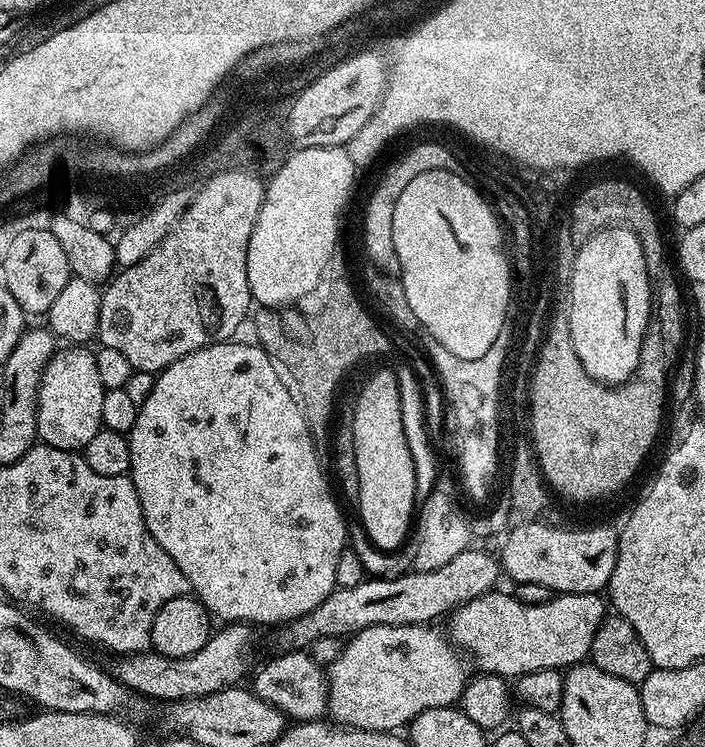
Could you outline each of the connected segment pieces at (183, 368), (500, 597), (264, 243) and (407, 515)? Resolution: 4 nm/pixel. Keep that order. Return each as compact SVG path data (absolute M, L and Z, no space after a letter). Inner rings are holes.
M225 342L211 344L202 350L194 350L178 362L156 376L153 390L140 407L136 409L136 421L132 431L127 433L130 446L130 475L138 502L142 506L142 514L154 542L174 558L174 566L182 570L188 579L188 587L213 617L220 622L233 624L268 624L279 626L296 620L302 614L310 614L314 606L326 602L336 586L334 574L338 570L338 558L342 558L344 549L349 543L348 528L344 525L344 516L332 497L332 488L324 477L324 468L320 465L320 456L316 453L317 441L312 439L306 418L298 406L298 402L284 385L282 375L276 363L268 357L268 353L259 343L236 344Z
M493 590L466 602L460 608L454 609L447 617L446 635L457 649L463 650L469 657L476 659L481 673L492 672L495 676L505 678L519 678L530 674L534 670L547 668L567 669L569 666L579 664L589 659L594 642L594 634L598 634L598 626L604 621L606 615L606 600L603 595L595 592L586 594L553 595L551 600L538 606L521 604L515 595L508 596L501 590Z
M347 147L296 148L293 153L267 181L262 210L252 231L246 258L246 274L253 301L264 308L277 310L295 305L297 300L313 292L328 265L333 263L336 239L340 236L340 215L348 204L352 183L358 175L356 163L350 158Z
M384 368L360 388L352 404L354 454L358 462L360 524L384 552L392 552L410 536L414 524L415 470L403 433L396 372Z

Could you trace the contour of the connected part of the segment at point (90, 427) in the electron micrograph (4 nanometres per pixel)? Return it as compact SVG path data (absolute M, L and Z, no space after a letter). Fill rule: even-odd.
M68 346L57 350L44 367L38 390L36 435L39 443L67 452L83 450L102 427L102 398L105 389L98 375L95 351L84 346Z

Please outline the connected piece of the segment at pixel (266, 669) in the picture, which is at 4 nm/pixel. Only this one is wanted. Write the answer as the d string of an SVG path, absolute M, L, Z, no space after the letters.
M307 651L282 652L255 669L254 691L258 698L268 700L284 713L289 721L319 720L328 710L328 677L325 669Z

